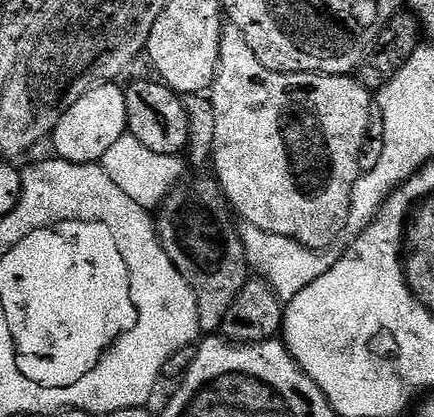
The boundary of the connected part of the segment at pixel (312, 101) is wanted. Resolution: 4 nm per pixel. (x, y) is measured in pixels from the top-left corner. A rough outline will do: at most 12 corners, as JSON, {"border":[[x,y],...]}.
{"border":[[221,34],[213,168],[257,228],[329,250],[375,100]]}

